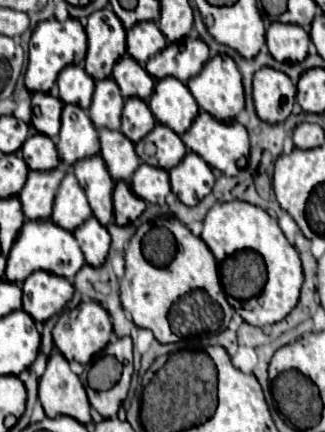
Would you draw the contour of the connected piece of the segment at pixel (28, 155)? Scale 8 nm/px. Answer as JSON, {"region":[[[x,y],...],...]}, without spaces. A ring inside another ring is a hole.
{"region":[[[38,132],[30,134],[22,144],[22,158],[30,170],[52,170],[60,162],[54,140]]]}

